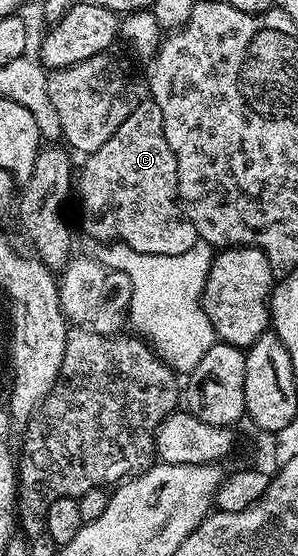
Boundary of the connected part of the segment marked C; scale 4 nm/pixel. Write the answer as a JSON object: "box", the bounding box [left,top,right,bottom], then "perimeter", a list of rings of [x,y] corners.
{"box":[76,100,200,256],"perimeter":[[[140,100],[136,104],[136,108],[132,112],[132,116],[128,116],[128,120],[124,120],[124,124],[120,124],[120,128],[116,128],[116,132],[112,132],[112,136],[104,144],[100,144],[100,148],[96,148],[96,152],[85,155],[83,164],[81,163],[79,174],[76,178],[76,198],[82,201],[82,206],[86,209],[86,214],[90,219],[87,220],[86,226],[94,234],[107,234],[107,239],[115,242],[122,242],[128,248],[132,248],[141,254],[151,254],[152,256],[180,256],[180,252],[188,252],[188,248],[192,248],[192,244],[200,241],[196,228],[192,228],[192,224],[183,215],[181,205],[178,200],[178,173],[176,172],[176,156],[172,156],[172,148],[168,148],[168,140],[164,140],[164,116],[160,104],[156,104],[152,100]]]}

